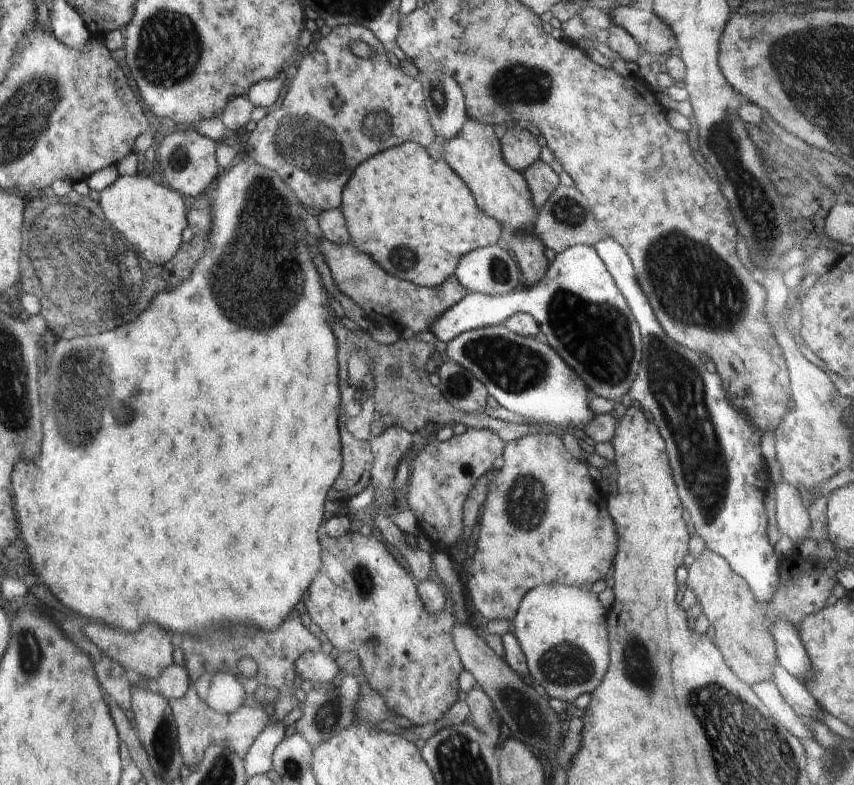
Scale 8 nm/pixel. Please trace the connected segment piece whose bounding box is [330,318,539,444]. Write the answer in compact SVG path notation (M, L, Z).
M337 318L330 319L332 332L336 336L336 348L338 348L338 368L340 368L340 390L344 398L344 386L346 386L346 366L352 350L368 350L370 360L374 362L374 421L372 434L382 434L384 430L392 426L404 427L412 434L419 434L423 428L436 424L464 424L466 427L492 430L506 444L523 438L526 434L539 432L538 424L514 424L504 420L496 420L488 416L483 410L472 414L453 410L453 407L442 397L438 387L429 382L429 373L425 369L428 358L436 354L435 348L421 341L420 337L409 340L399 339L392 345L382 345L375 342L368 332L350 331Z

